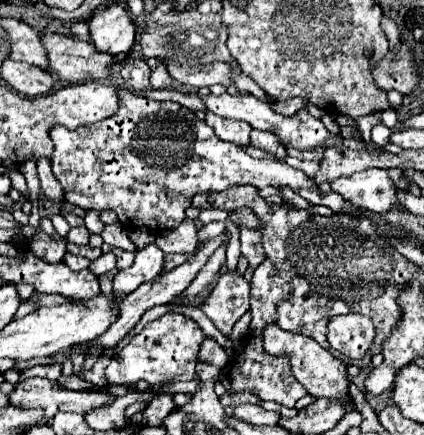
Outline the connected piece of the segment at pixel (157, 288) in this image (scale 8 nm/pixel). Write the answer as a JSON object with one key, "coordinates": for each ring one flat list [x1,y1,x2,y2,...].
{"coordinates":[[218,235,218,237,210,239,210,241,204,241,204,247,202,247,198,253,194,253,184,265,172,269,170,273,162,273,162,275,158,275,156,279,152,279,152,281,148,281,148,283,142,283,134,293,126,295,126,297,122,299,122,303,120,303,120,315,118,315,118,319,108,327,108,331,102,333,102,335,96,337,96,339,84,343,88,351,84,353,86,357,84,357,84,367,82,367,82,369,84,369,84,371,92,369,92,365,102,357,102,353,104,353,106,349,112,349,114,345,118,345,118,341,140,321,140,317,142,317,142,313,144,313,146,309,150,309,150,307,154,307,154,305,168,305,174,297,178,297,178,295,190,285,190,281,196,277,196,273,206,265,208,257,224,243,224,239,226,239,226,235]]}

